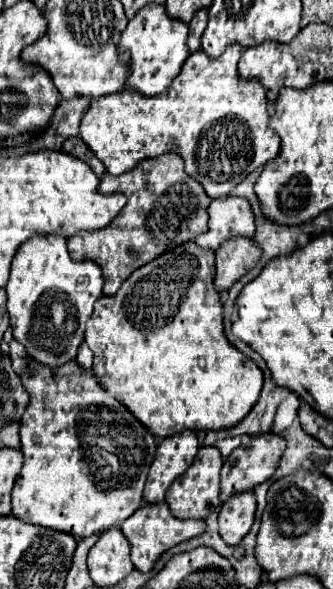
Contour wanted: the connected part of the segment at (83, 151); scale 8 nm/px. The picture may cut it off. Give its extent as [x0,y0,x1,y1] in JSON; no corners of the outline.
[61,136,105,178]

